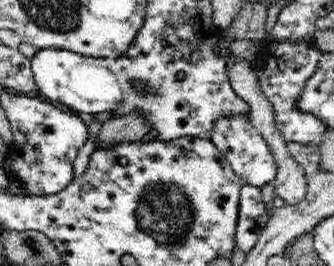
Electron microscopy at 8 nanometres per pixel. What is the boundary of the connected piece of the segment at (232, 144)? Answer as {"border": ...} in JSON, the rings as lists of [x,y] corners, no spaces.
{"border":[[[242,114],[222,118],[214,123],[211,141],[226,157],[230,167],[240,177],[242,184],[260,187],[264,184],[270,184],[274,180],[278,166],[269,145],[265,141],[265,137],[250,122],[248,115]]]}

